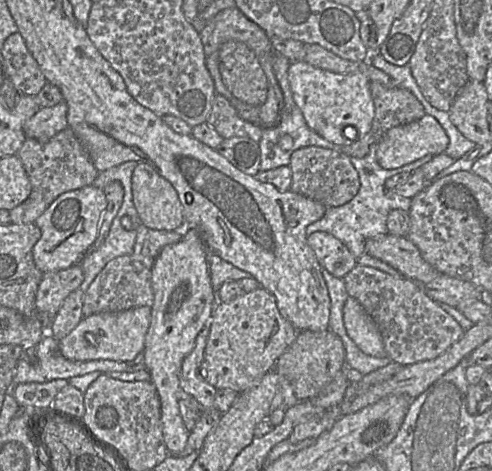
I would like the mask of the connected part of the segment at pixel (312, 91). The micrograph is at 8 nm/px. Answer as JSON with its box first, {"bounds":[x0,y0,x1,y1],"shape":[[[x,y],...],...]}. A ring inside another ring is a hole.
{"bounds":[288,61,374,146],"shape":[[[305,61],[291,62],[288,69],[288,80],[296,106],[310,129],[318,135],[338,146],[350,145],[364,137],[370,130],[374,118],[374,104],[370,93],[370,80],[363,73],[339,74],[323,70]],[[345,127],[354,127],[357,132],[354,138],[344,135]]]}

